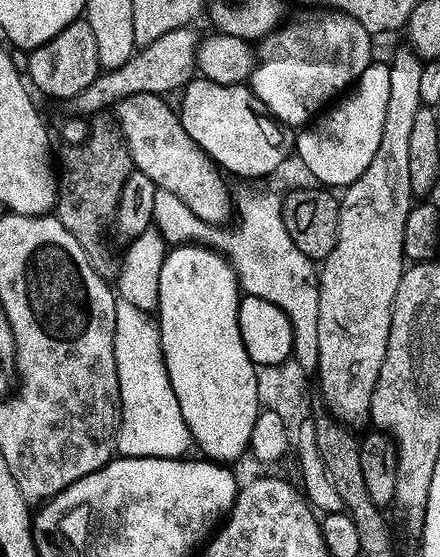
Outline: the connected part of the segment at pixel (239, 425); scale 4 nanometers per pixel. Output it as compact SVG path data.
M176 244L169 249L162 264L158 292L160 343L174 396L180 401L182 420L186 420L186 428L192 433L195 445L200 445L201 455L221 464L232 464L235 458L246 454L250 432L254 432L254 420L258 420L261 411L255 379L257 365L250 360L240 335L242 291L235 269L223 253L207 245Z

